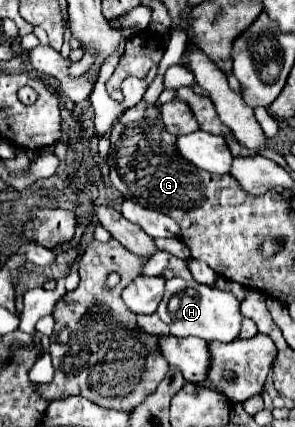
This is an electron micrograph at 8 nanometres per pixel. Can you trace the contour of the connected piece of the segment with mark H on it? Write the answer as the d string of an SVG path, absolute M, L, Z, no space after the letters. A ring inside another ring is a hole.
M181 278L167 280L165 294L157 308L157 314L165 324L169 324L171 334L179 338L197 336L207 342L213 340L231 342L239 336L239 328L241 328L241 312L235 296L229 292L221 292L217 288L209 288L195 280L181 280Z

